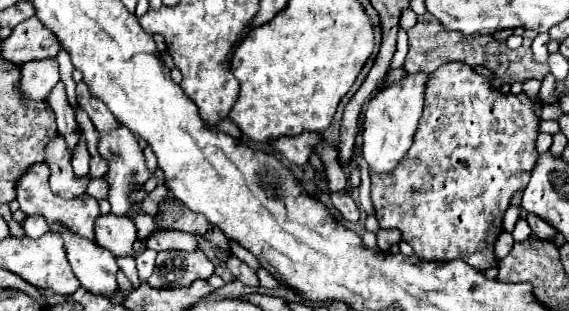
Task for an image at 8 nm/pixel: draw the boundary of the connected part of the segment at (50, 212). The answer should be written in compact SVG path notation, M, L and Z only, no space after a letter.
M34 163L28 167L26 173L22 173L22 177L16 181L16 199L20 203L20 209L26 213L26 215L42 215L48 223L64 223L68 227L72 227L72 231L76 231L78 235L82 237L88 237L88 239L94 239L94 221L96 217L100 215L98 211L98 201L90 195L84 195L84 197L76 197L76 199L62 199L62 197L56 197L50 189L48 189L48 165L46 163Z

